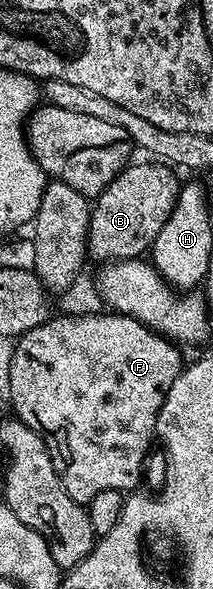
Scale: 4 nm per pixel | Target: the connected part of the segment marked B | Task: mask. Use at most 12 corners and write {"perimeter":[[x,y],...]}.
{"perimeter":[[127,164],[93,199],[88,254],[142,258],[176,207],[180,179]]}

